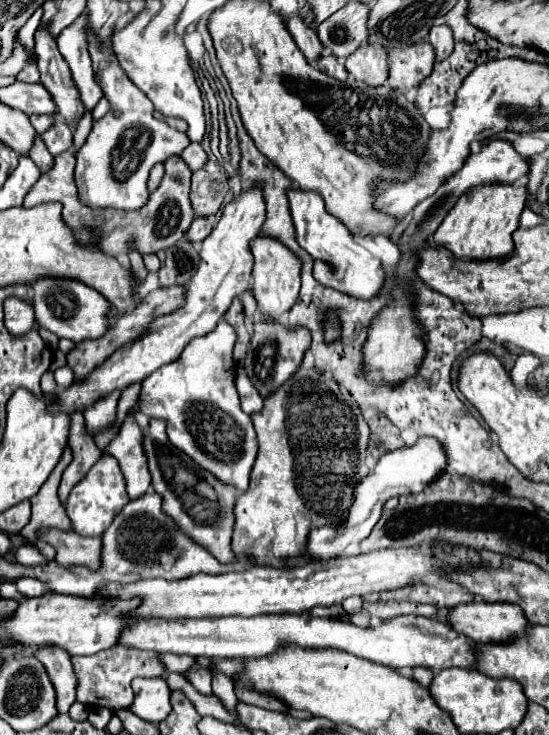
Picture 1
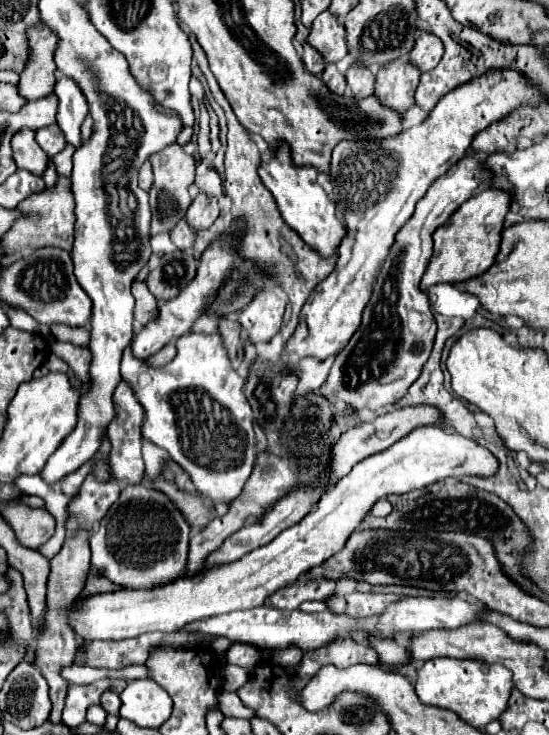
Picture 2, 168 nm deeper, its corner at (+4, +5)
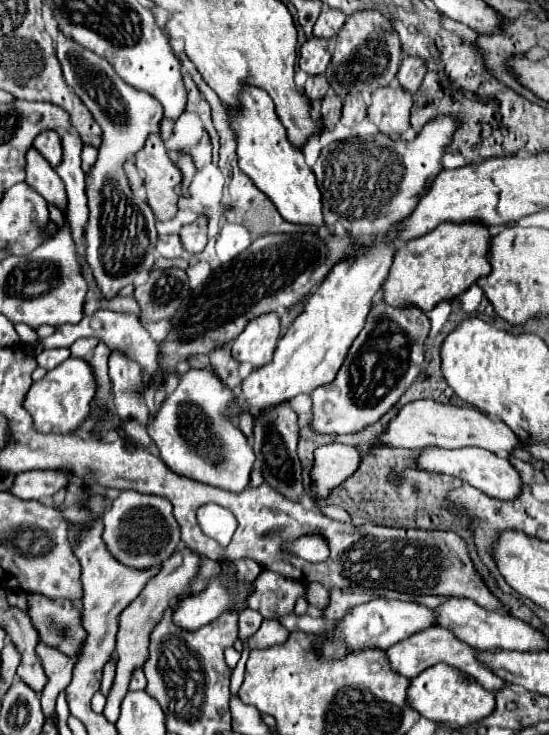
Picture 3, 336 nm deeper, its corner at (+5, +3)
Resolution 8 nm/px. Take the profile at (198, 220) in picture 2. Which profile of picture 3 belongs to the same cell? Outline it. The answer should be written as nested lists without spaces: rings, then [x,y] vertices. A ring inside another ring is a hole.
[[[200,216],[196,222],[184,226],[180,230],[180,242],[186,252],[190,254],[200,254],[206,246],[206,232],[208,232],[208,218]]]

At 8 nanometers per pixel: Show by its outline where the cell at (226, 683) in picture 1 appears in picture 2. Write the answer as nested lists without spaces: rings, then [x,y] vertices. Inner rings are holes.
[[[219,692],[217,696],[217,706],[223,712],[223,716],[227,718],[253,718],[253,710],[247,710],[247,706],[243,706],[243,702],[239,700],[239,696],[235,692]]]

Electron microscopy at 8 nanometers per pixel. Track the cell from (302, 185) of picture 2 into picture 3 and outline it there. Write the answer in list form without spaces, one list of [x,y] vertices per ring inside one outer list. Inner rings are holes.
[[[242,84],[240,96],[236,106],[224,106],[228,114],[230,128],[236,136],[236,154],[240,170],[260,188],[276,206],[280,216],[294,224],[316,226],[324,224],[322,204],[320,204],[320,190],[316,186],[314,172],[304,162],[300,148],[296,148],[288,136],[284,126],[280,124],[272,98],[262,90],[248,84]]]

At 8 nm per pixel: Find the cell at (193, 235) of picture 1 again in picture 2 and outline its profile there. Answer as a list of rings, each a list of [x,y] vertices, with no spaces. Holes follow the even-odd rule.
[[[181,220],[181,222],[171,230],[171,240],[173,240],[173,244],[175,244],[177,248],[181,248],[181,250],[191,248],[193,242],[195,242],[195,238],[197,238],[197,234],[195,234],[193,228],[189,228],[187,220]]]

